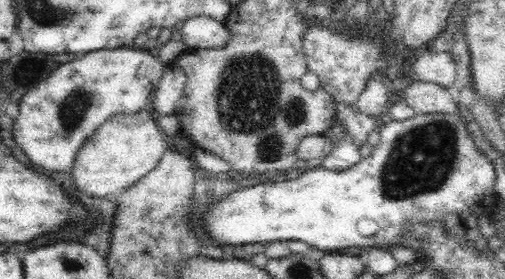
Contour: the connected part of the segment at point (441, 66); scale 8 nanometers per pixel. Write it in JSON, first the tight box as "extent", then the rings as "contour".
{"extent":[413,48,456,88],"contour":[[[424,48],[421,57],[413,63],[413,70],[419,80],[438,83],[449,88],[456,80],[456,64],[448,52],[435,52],[433,48]]]}

